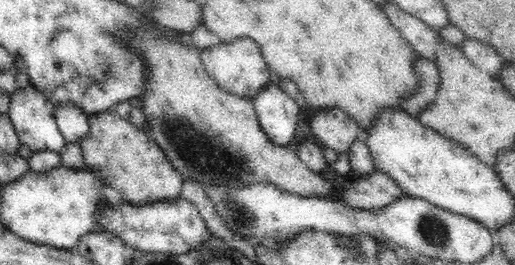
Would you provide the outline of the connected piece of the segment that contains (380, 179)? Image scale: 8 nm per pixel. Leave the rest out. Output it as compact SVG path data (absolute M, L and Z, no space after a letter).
M373 171L357 180L342 180L342 203L366 211L381 210L405 195L384 172Z

